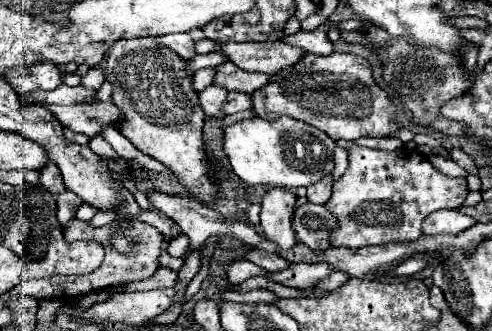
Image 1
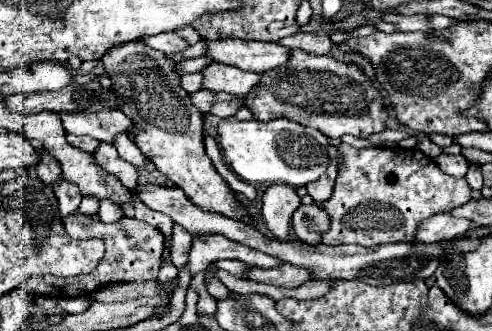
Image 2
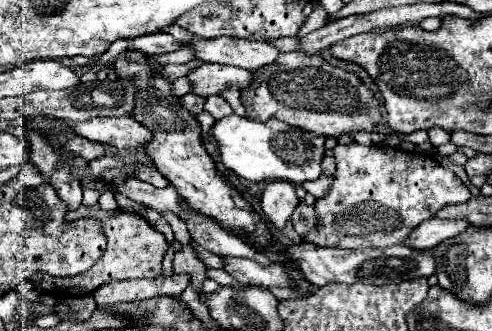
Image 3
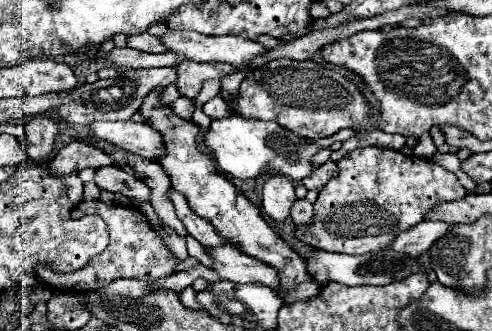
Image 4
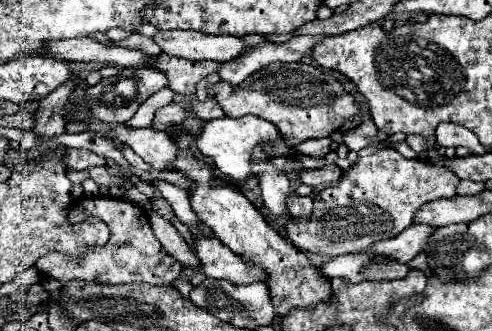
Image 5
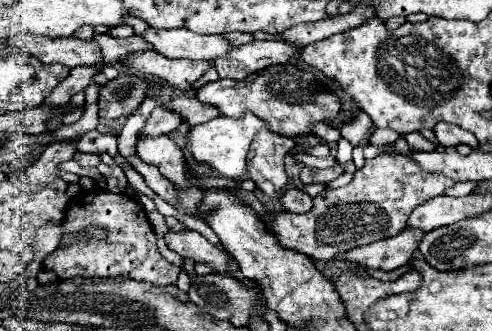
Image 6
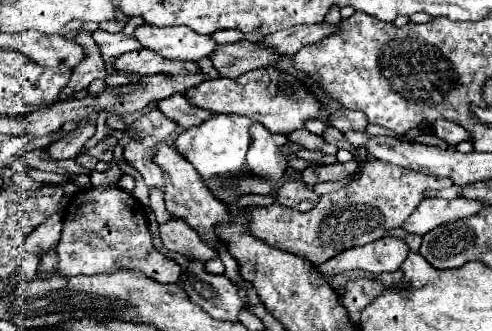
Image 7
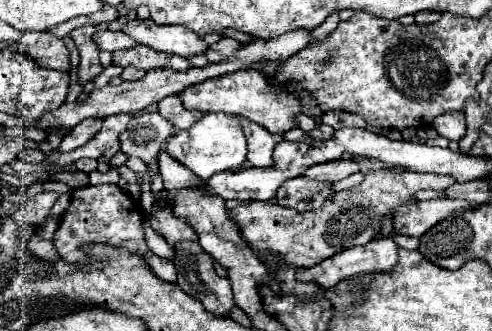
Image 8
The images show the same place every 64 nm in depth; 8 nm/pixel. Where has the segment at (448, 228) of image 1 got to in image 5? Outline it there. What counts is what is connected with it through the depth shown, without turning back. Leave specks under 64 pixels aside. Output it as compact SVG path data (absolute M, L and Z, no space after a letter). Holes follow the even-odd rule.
M412 224L408 230L400 232L400 236L382 240L380 244L376 244L376 248L368 250L368 256L384 256L384 258L392 258L392 260L400 260L402 264L410 262L426 244L428 234L434 228L424 226L424 224Z

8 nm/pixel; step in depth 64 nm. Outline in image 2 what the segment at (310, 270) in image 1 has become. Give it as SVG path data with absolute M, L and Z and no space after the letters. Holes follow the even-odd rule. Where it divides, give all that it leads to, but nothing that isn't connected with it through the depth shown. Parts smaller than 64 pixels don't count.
M280 262L276 268L270 268L270 270L264 270L258 266L248 266L246 278L254 280L254 282L284 286L284 288L298 288L298 286L306 284L308 280L312 280L306 268L292 266L286 262Z

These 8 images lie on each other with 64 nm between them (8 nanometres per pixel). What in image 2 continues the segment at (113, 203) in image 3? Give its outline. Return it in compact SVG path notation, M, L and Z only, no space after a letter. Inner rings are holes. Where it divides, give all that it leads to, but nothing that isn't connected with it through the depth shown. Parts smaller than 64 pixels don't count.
M108 199L100 202L100 207L97 214L98 219L104 223L116 222L124 216L121 207Z

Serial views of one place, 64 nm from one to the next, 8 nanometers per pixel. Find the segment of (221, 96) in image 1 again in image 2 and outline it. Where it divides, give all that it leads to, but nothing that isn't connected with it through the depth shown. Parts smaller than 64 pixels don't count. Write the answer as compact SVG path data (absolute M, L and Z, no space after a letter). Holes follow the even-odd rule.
M198 90L192 94L192 104L202 112L202 114L208 114L210 112L210 106L214 102L214 92L208 92L208 90Z

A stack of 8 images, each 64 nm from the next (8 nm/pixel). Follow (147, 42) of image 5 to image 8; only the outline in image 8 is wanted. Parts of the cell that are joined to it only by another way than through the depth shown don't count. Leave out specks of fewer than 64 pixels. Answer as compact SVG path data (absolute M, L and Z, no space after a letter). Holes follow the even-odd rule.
M98 30L92 40L98 44L100 50L108 50L108 52L116 52L116 50L126 50L132 48L136 42L126 36L124 32L112 32L112 30Z

